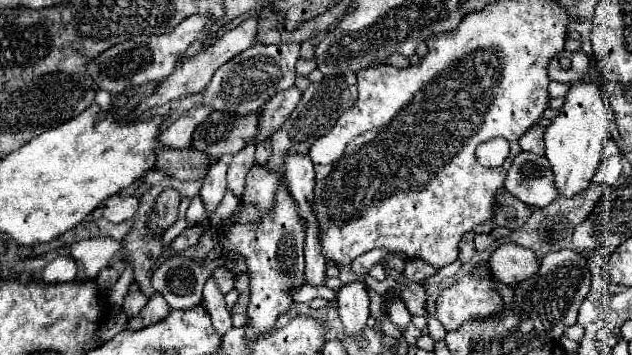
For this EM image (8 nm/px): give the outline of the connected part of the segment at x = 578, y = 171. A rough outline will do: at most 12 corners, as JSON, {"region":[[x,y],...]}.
{"region":[[593,55],[545,131],[561,195],[589,187],[611,109]]}

